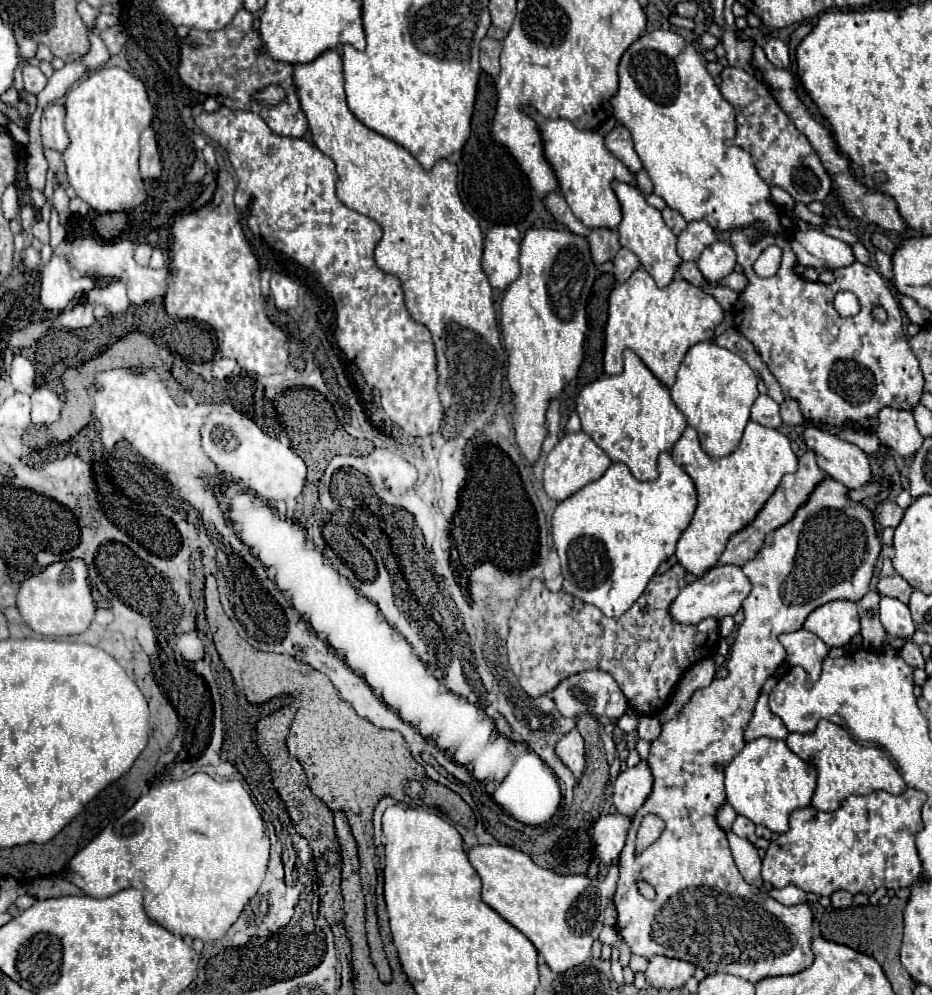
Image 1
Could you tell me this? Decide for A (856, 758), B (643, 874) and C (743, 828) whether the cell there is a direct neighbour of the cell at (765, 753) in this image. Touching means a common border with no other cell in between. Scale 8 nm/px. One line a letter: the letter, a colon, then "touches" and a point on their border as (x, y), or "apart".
A: touches (805, 762)
B: touches (726, 768)
C: touches (748, 818)

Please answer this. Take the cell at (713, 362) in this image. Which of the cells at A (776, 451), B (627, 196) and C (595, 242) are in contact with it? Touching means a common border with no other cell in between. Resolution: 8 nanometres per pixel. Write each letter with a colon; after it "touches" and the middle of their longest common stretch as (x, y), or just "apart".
A: touches (705, 452)
B: apart
C: apart

